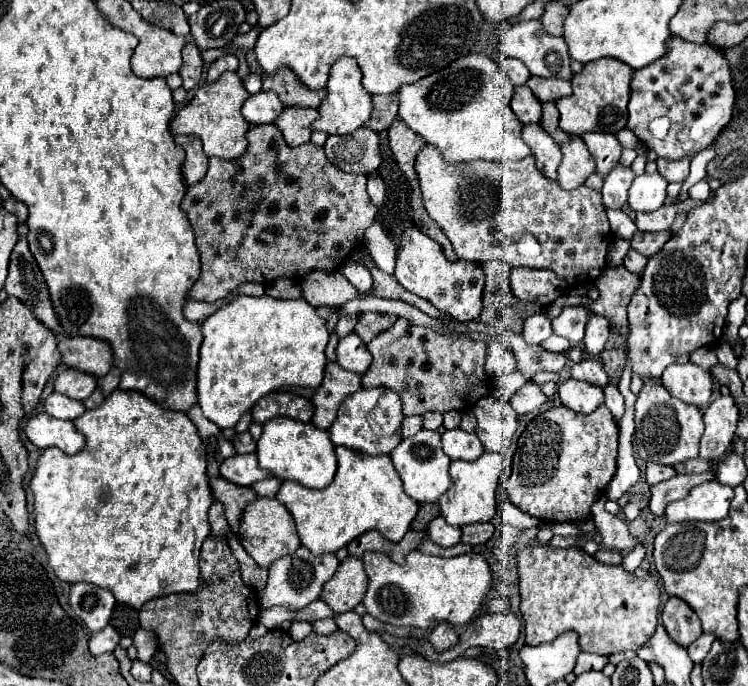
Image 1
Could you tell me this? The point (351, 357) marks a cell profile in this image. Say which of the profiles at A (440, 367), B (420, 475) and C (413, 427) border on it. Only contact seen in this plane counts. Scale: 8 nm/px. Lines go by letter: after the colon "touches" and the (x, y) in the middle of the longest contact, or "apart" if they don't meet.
A: touches (371, 361)
B: apart
C: apart

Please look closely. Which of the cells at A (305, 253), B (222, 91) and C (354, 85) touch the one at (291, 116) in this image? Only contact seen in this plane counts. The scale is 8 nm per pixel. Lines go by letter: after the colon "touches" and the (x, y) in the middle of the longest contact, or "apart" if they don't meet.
A: touches (285, 139)
B: apart
C: touches (314, 120)

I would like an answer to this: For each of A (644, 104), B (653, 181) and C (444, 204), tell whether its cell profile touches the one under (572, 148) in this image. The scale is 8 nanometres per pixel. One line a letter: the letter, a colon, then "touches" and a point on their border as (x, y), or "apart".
A: apart
B: apart
C: touches (567, 189)

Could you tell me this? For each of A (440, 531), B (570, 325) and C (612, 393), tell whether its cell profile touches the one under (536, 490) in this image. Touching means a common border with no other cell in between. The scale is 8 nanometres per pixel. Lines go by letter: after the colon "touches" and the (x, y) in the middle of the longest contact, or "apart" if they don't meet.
A: apart
B: apart
C: touches (610, 411)

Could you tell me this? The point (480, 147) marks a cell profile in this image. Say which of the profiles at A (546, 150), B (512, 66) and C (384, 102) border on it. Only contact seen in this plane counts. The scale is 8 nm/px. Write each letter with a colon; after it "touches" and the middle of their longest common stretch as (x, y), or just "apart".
A: touches (524, 140)
B: touches (509, 77)
C: touches (398, 104)

